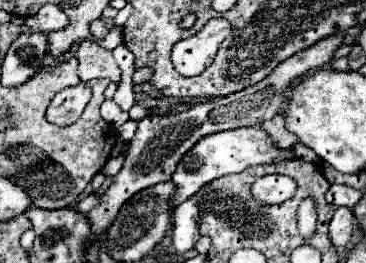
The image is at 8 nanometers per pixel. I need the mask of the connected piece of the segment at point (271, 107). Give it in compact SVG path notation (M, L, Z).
M336 31L334 35L320 39L318 43L314 43L312 47L298 51L296 55L288 57L284 63L280 63L272 75L268 75L266 79L262 79L260 83L240 91L240 93L232 93L228 97L218 97L206 103L198 103L192 109L178 113L178 115L148 115L138 123L136 135L132 137L132 141L128 143L128 151L124 157L124 167L122 171L114 177L112 185L106 189L106 193L102 195L100 203L86 213L86 219L90 223L92 229L92 239L98 243L102 233L112 225L116 213L120 211L120 207L138 191L154 187L162 181L170 181L172 173L176 171L176 165L180 163L180 159L206 135L218 133L218 131L228 131L228 129L236 129L236 127L248 127L248 125L260 125L266 119L272 119L282 105L282 97L286 93L288 87L292 87L292 83L304 75L310 73L312 67L324 67L326 63L332 61L336 49L342 45L346 37L346 31Z

